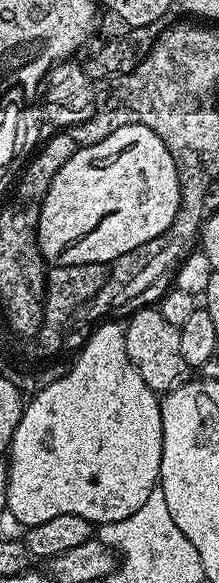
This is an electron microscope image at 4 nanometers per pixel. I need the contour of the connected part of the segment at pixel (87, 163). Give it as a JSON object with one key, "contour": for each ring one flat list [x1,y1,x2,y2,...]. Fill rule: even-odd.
{"contour":[[144,123,124,125,103,141,73,150,63,164,54,168,49,189,39,207,39,226,35,230,39,252,48,264,110,265,117,257,129,255,141,245,153,241,173,225,179,212,177,165,165,149,165,141]]}

